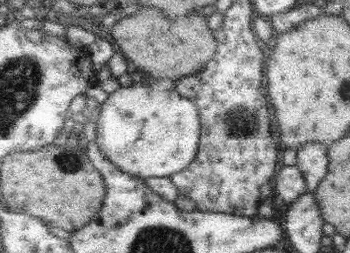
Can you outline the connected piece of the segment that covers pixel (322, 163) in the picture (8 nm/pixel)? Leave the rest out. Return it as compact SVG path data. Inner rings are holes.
M308 142L296 150L296 165L307 177L307 192L316 192L328 174L328 150L320 142Z

